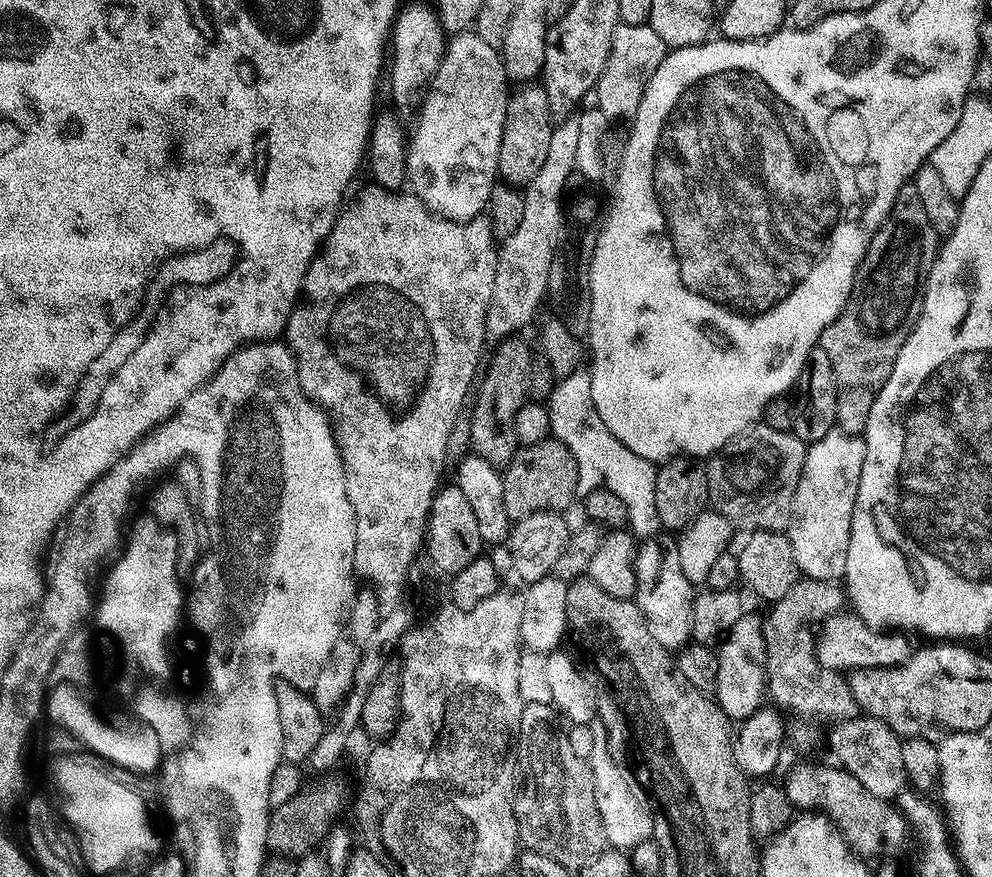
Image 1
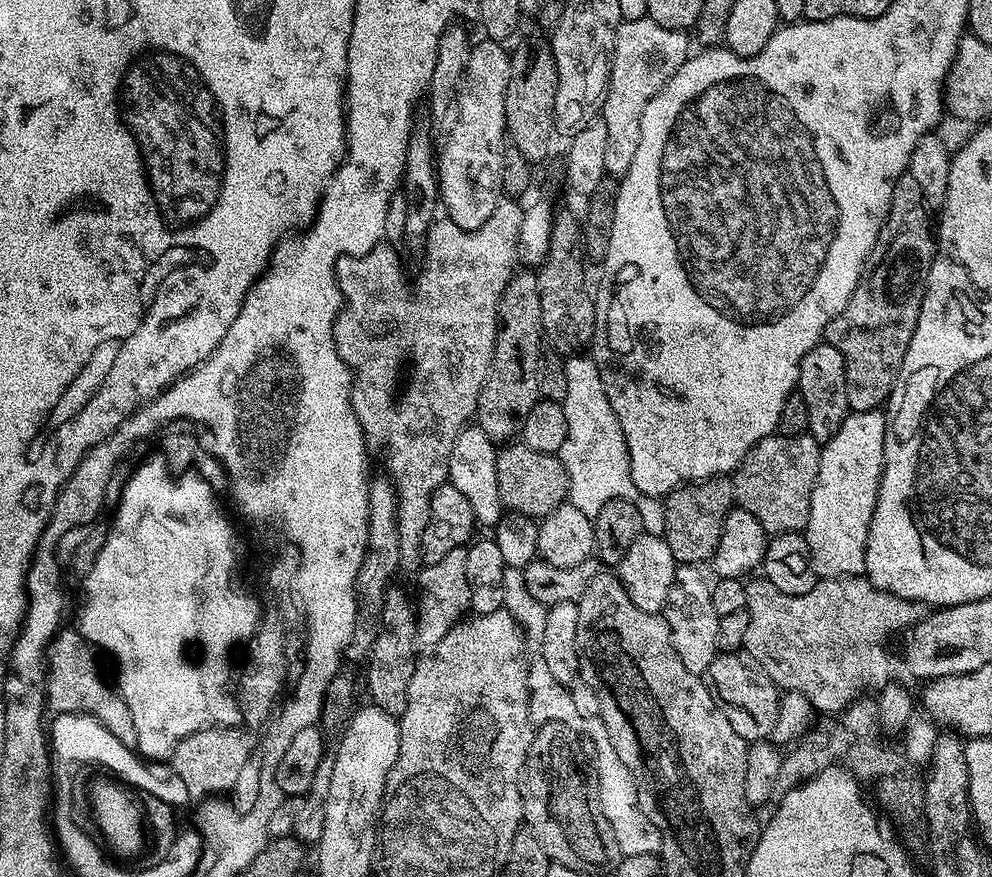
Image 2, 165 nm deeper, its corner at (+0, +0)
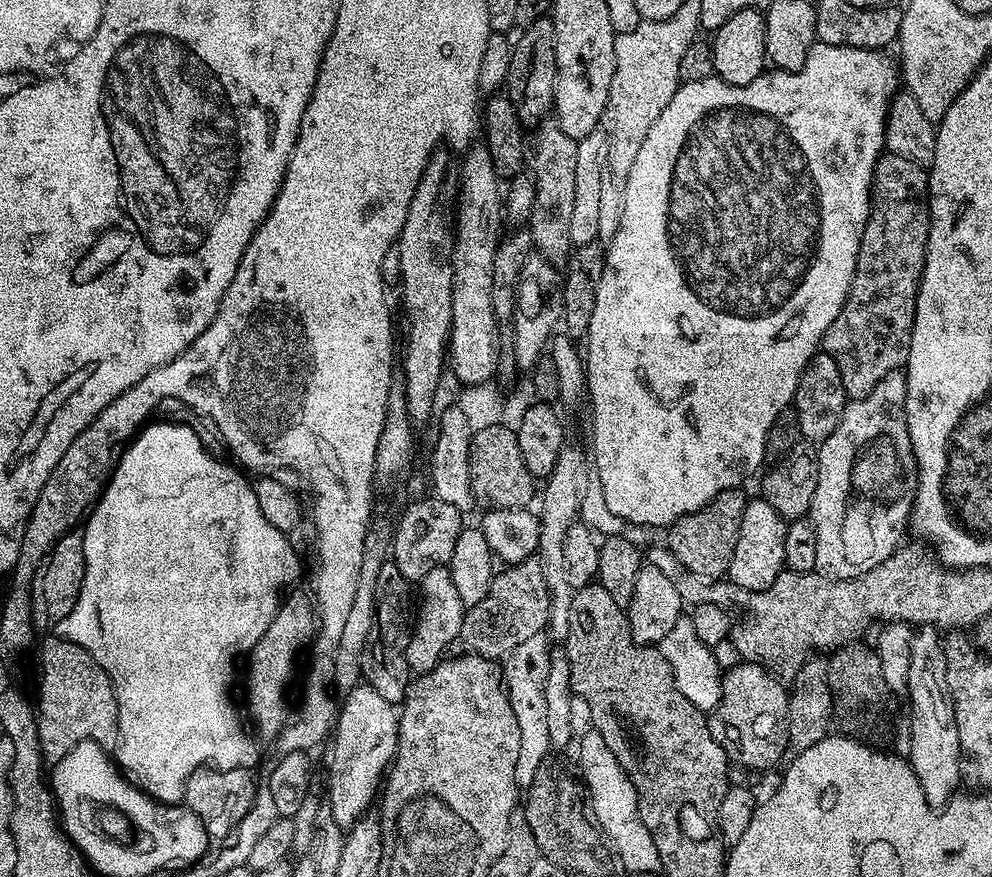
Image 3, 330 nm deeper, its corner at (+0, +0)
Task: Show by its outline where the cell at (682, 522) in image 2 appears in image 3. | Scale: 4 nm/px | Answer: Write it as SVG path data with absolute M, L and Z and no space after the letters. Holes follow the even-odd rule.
M743 487L726 490L706 506L678 518L670 525L666 547L678 558L678 562L697 574L711 578L727 577L730 558L734 558L734 545L738 542L738 530L742 526L742 514L750 499L749 493L744 491Z

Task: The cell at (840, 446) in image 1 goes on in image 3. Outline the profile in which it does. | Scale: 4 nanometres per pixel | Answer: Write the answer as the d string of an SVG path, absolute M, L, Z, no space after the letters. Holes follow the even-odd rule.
M903 371L891 372L886 374L886 378L882 378L882 382L878 382L878 386L874 386L874 390L870 394L866 394L857 400L849 399L838 426L834 426L834 434L830 434L830 438L826 438L823 444L819 445L816 457L816 489L812 499L810 519L814 526L814 534L818 534L816 571L821 576L833 576L835 580L841 580L842 578L858 578L862 574L874 570L874 566L886 562L886 558L890 558L896 553L896 549L901 547L903 540L900 539L903 538L904 531L906 533L909 531L912 519L912 501L916 499L916 459L912 453L910 430L906 426L906 410L904 407L908 395L906 394L904 377L905 373Z

